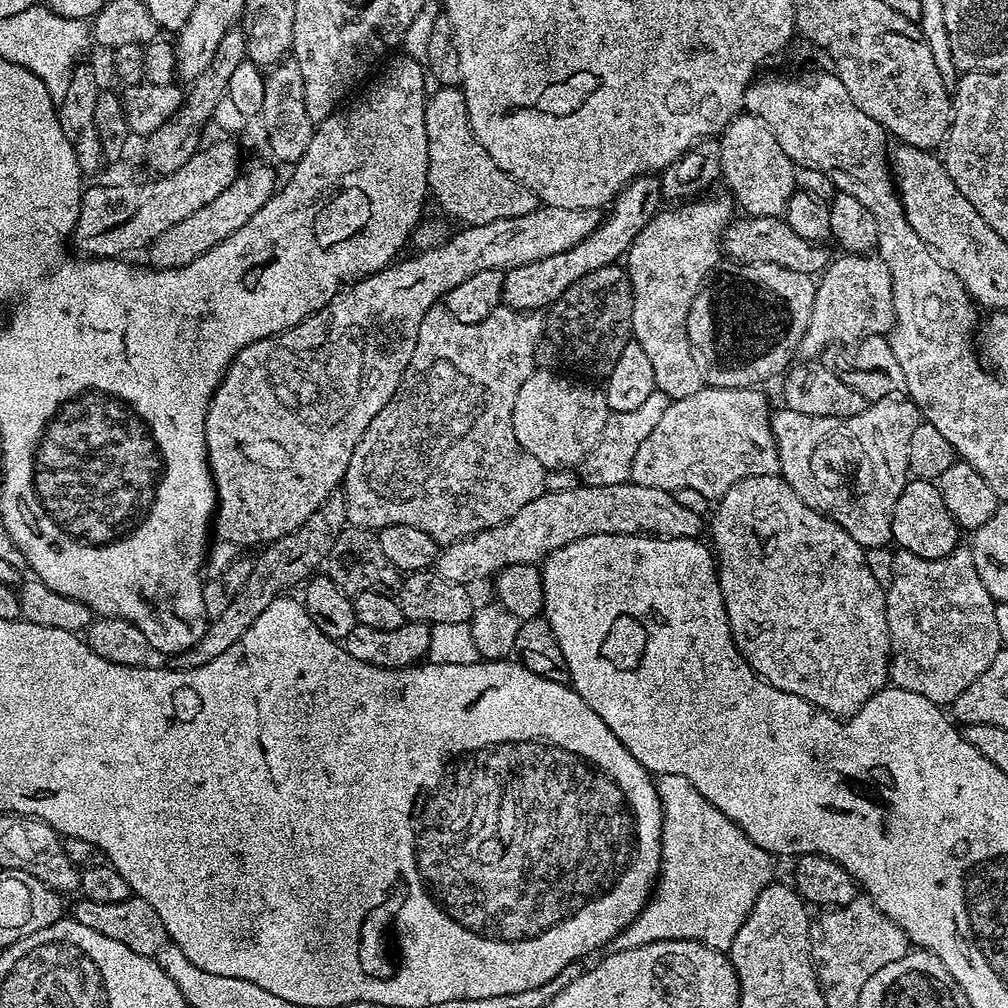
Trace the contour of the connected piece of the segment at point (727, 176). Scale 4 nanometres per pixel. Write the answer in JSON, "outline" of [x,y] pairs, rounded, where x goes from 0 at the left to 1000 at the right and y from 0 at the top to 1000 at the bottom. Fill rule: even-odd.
{"outline":[[[735,113],[719,125],[712,138],[714,170],[717,182],[722,182],[725,197],[733,205],[735,202],[743,214],[777,215],[780,200],[784,200],[790,189],[788,164],[780,149],[772,145],[772,137],[764,133],[764,125],[760,125],[756,117]]]}

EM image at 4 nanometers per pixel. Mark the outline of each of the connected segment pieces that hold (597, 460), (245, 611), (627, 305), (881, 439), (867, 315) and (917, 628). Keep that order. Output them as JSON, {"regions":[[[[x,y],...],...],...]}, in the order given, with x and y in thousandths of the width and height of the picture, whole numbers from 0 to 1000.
{"regions":[[[[649,388],[637,403],[627,408],[606,408],[599,421],[596,435],[590,444],[573,462],[576,479],[587,482],[605,482],[620,480],[626,475],[629,452],[641,435],[645,433],[649,424],[653,423],[654,416],[661,409],[661,403],[666,401],[663,393]]],[[[330,490],[325,493],[325,497],[314,508],[308,510],[308,514],[304,514],[304,518],[300,518],[300,522],[296,522],[296,526],[271,536],[259,547],[262,549],[258,553],[253,553],[248,565],[248,573],[244,573],[240,585],[236,585],[236,589],[232,589],[228,601],[224,601],[224,606],[221,609],[213,611],[207,618],[206,624],[200,629],[200,633],[191,643],[174,652],[174,662],[176,664],[195,663],[216,653],[216,649],[221,649],[223,645],[228,645],[228,641],[232,641],[236,637],[236,633],[240,633],[240,629],[244,629],[244,625],[248,625],[248,621],[252,619],[252,613],[256,613],[256,609],[260,609],[260,605],[264,605],[264,601],[274,591],[283,590],[287,585],[290,585],[286,583],[292,582],[293,579],[301,580],[316,564],[313,563],[316,560],[318,563],[324,557],[327,542],[331,542],[333,531],[342,522],[341,493],[337,490]]],[[[614,261],[602,262],[597,264],[597,268],[581,272],[581,276],[573,276],[563,285],[562,292],[558,292],[558,296],[551,298],[548,305],[543,307],[540,313],[540,334],[532,344],[532,365],[582,375],[587,379],[594,378],[594,373],[595,376],[602,375],[605,367],[609,367],[609,359],[613,359],[617,347],[621,347],[621,343],[628,336],[628,315],[629,292],[622,265]]],[[[880,393],[864,398],[855,411],[847,411],[843,415],[792,411],[779,404],[773,408],[767,408],[764,413],[766,430],[772,442],[774,471],[786,483],[788,490],[792,490],[800,502],[835,522],[835,526],[839,526],[839,530],[843,530],[843,534],[847,534],[854,544],[878,543],[885,536],[885,507],[903,475],[903,435],[915,419],[913,408],[906,397]]],[[[837,252],[834,258],[826,257],[813,275],[808,292],[808,308],[800,331],[796,335],[792,349],[798,355],[810,355],[822,344],[825,337],[846,337],[852,339],[859,333],[877,333],[884,330],[885,320],[889,318],[885,299],[885,277],[881,266],[869,252]]],[[[949,542],[942,551],[926,556],[896,546],[886,547],[885,553],[887,569],[877,588],[885,638],[881,661],[884,678],[903,685],[903,688],[915,688],[928,698],[942,700],[992,647],[986,613],[989,598],[966,565],[963,543]]]]}

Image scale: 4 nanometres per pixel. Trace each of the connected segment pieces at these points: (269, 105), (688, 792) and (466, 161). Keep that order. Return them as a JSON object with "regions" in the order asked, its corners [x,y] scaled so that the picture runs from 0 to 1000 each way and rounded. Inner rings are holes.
{"regions":[[[[283,58],[263,74],[263,96],[257,114],[262,119],[262,135],[266,138],[266,147],[274,159],[285,165],[293,165],[304,153],[308,137],[312,130],[312,120],[304,113],[304,85],[300,81],[300,69],[292,58]]],[[[657,768],[650,771],[651,787],[658,806],[655,824],[655,868],[651,870],[649,884],[639,902],[607,933],[610,943],[629,942],[629,938],[641,938],[658,933],[691,933],[705,940],[721,942],[728,927],[740,915],[752,887],[761,877],[767,876],[766,846],[756,843],[716,804],[696,792],[692,784],[677,768]]],[[[437,85],[432,89],[434,91],[430,95],[428,92],[421,101],[425,189],[428,197],[433,197],[438,209],[457,218],[455,221],[460,224],[494,220],[498,216],[518,216],[518,212],[526,212],[534,204],[530,191],[498,170],[470,137],[460,88],[455,85]]]]}

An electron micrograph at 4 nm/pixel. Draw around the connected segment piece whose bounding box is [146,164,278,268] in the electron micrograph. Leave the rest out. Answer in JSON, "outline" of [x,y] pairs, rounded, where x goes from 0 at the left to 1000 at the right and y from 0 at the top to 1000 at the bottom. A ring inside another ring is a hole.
{"outline":[[[262,163],[256,164],[255,167],[245,167],[243,166],[235,174],[232,181],[228,181],[228,185],[224,185],[224,188],[220,188],[220,192],[216,192],[216,196],[212,196],[212,200],[204,200],[204,204],[200,204],[200,208],[192,208],[192,212],[188,212],[188,216],[181,216],[181,220],[169,224],[169,228],[157,232],[157,236],[151,239],[145,247],[146,261],[152,266],[180,266],[192,260],[192,256],[204,252],[204,248],[216,244],[216,240],[220,240],[228,232],[232,232],[232,228],[244,224],[244,220],[248,220],[248,216],[252,216],[252,212],[256,212],[256,208],[260,208],[260,204],[264,204],[264,200],[276,188],[276,179],[274,183],[272,168],[265,167]]]}

